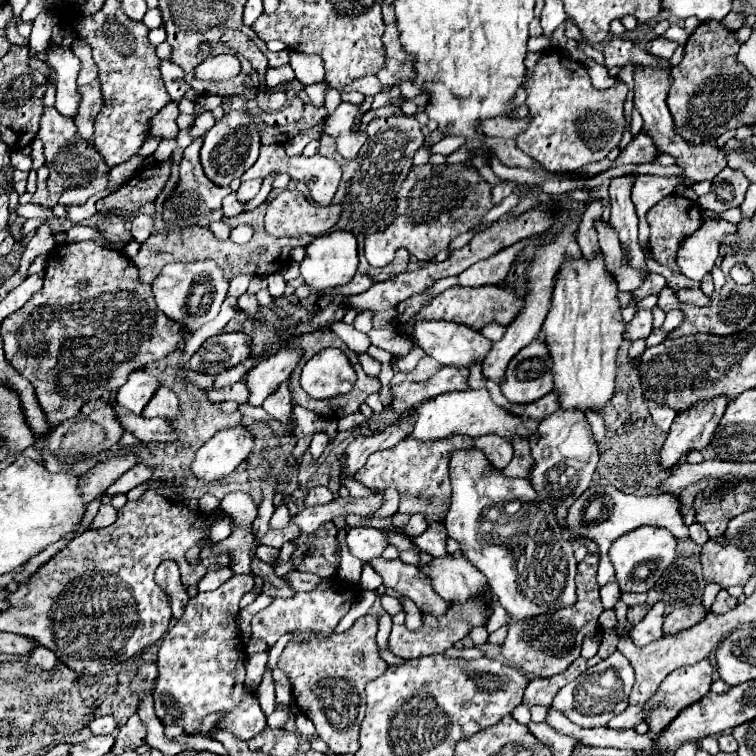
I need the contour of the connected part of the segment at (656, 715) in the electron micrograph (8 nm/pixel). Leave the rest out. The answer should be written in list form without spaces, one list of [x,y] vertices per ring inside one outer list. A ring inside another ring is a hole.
[[[708,658],[668,674],[666,680],[660,684],[658,692],[646,704],[648,708],[652,708],[652,714],[646,718],[646,722],[650,724],[650,730],[654,734],[662,732],[670,720],[668,712],[674,712],[676,716],[682,708],[706,696],[712,684],[712,674],[714,674],[714,668]],[[670,702],[674,702],[674,710],[668,706]]]

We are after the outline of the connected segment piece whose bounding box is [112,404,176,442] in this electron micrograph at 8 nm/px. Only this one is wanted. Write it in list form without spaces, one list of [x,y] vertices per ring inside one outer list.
[[[112,404],[112,410],[114,410],[118,420],[126,420],[126,422],[120,422],[122,428],[126,432],[130,432],[132,436],[136,436],[140,442],[150,442],[150,440],[168,442],[168,440],[176,440],[176,436],[170,432],[168,420],[164,420],[164,418],[146,420],[142,416],[136,416],[136,414],[128,412],[126,408],[120,408],[118,404]]]

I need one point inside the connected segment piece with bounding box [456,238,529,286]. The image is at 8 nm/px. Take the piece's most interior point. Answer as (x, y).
(490, 271)

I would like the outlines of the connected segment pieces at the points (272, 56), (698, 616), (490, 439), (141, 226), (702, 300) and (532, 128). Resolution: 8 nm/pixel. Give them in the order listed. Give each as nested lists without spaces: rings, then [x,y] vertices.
[[[256,36],[256,44],[258,44],[260,50],[264,52],[264,56],[268,58],[270,68],[276,68],[276,66],[288,64],[288,60],[290,60],[290,52],[288,52],[288,50],[282,50],[282,52],[270,52],[270,50],[266,48],[266,42],[262,42],[258,36]]]
[[[702,604],[676,608],[664,618],[664,636],[674,636],[686,628],[692,628],[694,624],[702,622],[706,616],[706,608]]]
[[[480,436],[474,446],[480,448],[496,468],[504,468],[512,458],[512,444],[508,440],[500,440],[500,436]]]
[[[140,214],[140,216],[134,216],[134,220],[132,220],[132,236],[134,236],[134,240],[136,242],[144,242],[148,236],[150,236],[150,232],[152,232],[152,216],[146,216],[146,214]]]
[[[686,288],[678,291],[678,300],[682,303],[693,304],[699,307],[706,306],[710,299],[699,288]]]
[[[553,47],[543,52],[528,52],[526,66],[532,74],[528,84],[528,108],[532,124],[516,138],[516,146],[538,160],[550,172],[572,172],[590,162],[608,156],[622,140],[624,132],[624,100],[628,86],[614,84],[608,90],[596,90],[590,84],[584,66],[564,67],[564,53]]]

